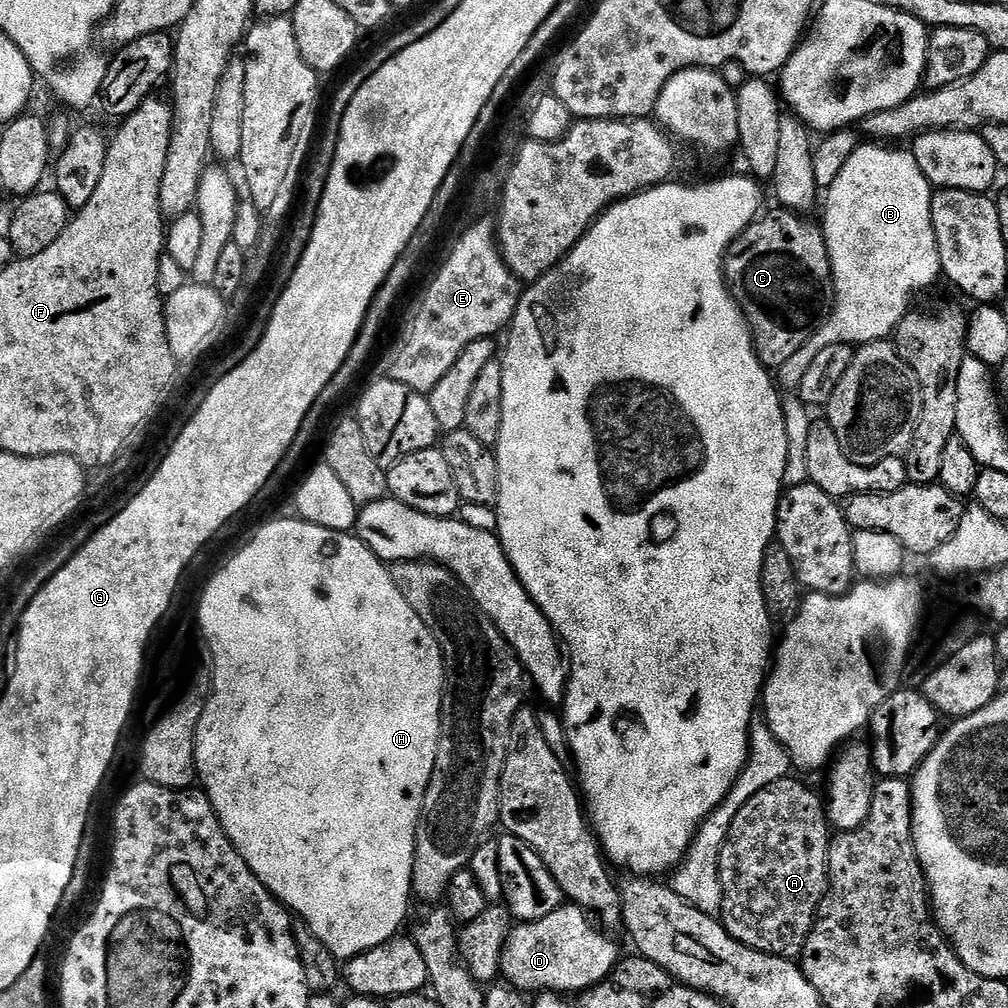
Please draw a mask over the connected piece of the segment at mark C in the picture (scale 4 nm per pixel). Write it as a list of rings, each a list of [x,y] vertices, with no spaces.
[[[780,210],[777,216],[761,215],[744,233],[734,241],[728,248],[727,254],[724,256],[724,278],[728,282],[728,287],[736,303],[740,305],[740,309],[744,312],[744,319],[748,321],[749,328],[752,329],[752,339],[756,346],[756,352],[760,356],[760,361],[764,363],[764,367],[769,370],[775,370],[782,366],[782,362],[786,362],[793,356],[798,354],[798,350],[802,350],[802,346],[806,346],[806,342],[815,332],[817,332],[828,315],[832,312],[832,303],[836,300],[836,287],[832,281],[832,263],[830,262],[830,254],[826,246],[826,238],[824,237],[823,227],[819,223],[811,224],[808,218],[803,215]]]

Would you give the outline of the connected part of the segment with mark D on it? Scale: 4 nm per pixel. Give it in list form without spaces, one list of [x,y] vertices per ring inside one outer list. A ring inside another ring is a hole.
[[[571,902],[561,904],[554,914],[546,914],[546,918],[538,918],[538,922],[517,923],[509,931],[502,950],[503,979],[525,994],[579,994],[593,988],[607,978],[622,959],[619,946],[603,934],[608,935],[597,927],[589,913]]]

